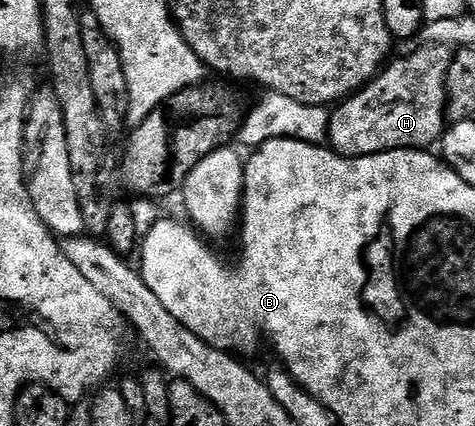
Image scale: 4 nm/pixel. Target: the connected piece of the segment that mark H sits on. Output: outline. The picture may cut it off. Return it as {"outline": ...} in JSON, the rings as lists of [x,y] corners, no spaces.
{"outline":[[[426,45],[413,53],[411,56],[399,56],[392,59],[389,66],[384,67],[380,71],[379,75],[371,81],[370,84],[359,89],[358,92],[347,97],[331,112],[331,125],[327,131],[327,139],[329,141],[329,147],[331,151],[339,153],[341,156],[372,156],[378,152],[392,152],[398,148],[418,148],[420,150],[430,149],[431,143],[438,141],[442,137],[445,131],[445,117],[447,115],[447,75],[449,74],[449,68],[452,59],[452,49],[446,48],[443,45]]]}

